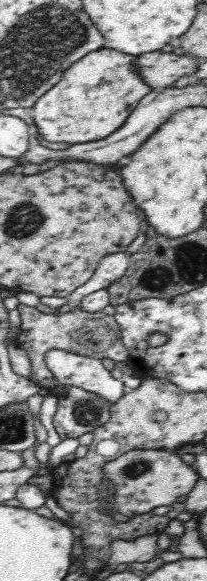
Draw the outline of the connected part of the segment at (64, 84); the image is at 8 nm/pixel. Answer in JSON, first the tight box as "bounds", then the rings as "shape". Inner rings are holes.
{"bounds":[34,48,153,142],"shape":[[[101,48],[77,60],[34,104],[34,122],[49,142],[95,142],[117,132],[142,98],[153,90],[135,67],[133,55]]]}

